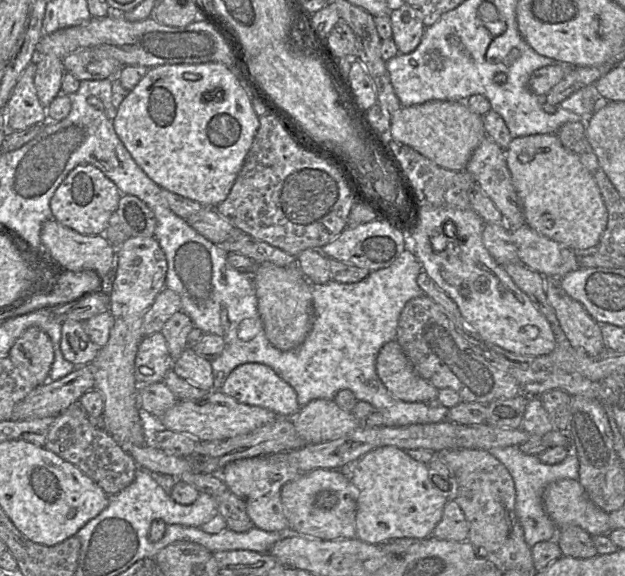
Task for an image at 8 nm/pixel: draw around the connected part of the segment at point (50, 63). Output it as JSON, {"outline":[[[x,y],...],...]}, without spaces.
{"outline":[[[37,56],[34,85],[42,106],[48,108],[51,102],[62,93],[61,85],[65,69],[61,58]]]}

